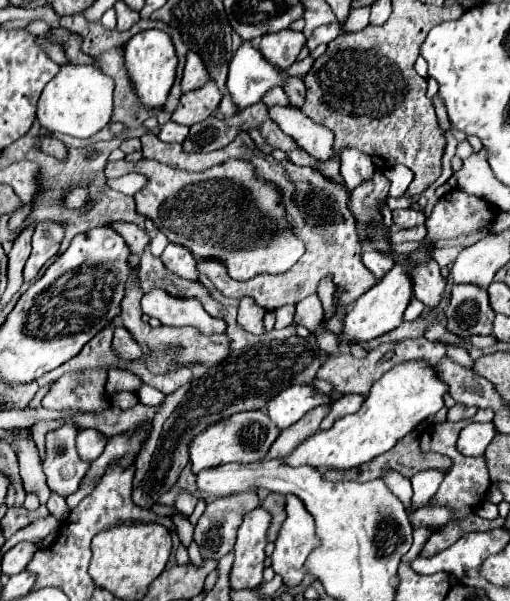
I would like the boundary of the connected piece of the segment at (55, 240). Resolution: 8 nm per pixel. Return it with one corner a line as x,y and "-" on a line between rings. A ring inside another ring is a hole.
46,219
36,225
34,237
32,237
32,253
24,267
26,281
32,281
38,275
38,271
42,269
42,265
58,253
64,233
66,233
66,225
62,225
60,221
54,221
54,219

